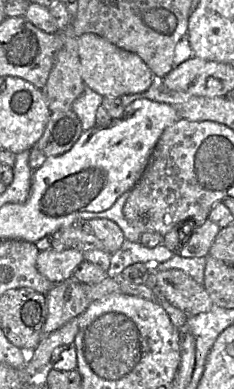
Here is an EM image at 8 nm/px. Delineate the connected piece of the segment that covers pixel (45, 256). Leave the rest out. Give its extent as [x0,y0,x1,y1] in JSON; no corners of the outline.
[36,249,85,284]

